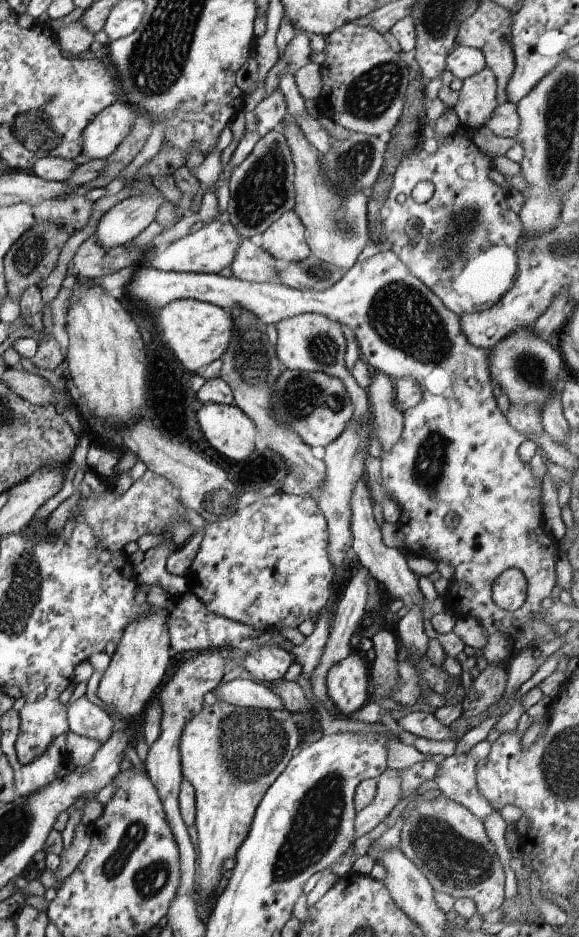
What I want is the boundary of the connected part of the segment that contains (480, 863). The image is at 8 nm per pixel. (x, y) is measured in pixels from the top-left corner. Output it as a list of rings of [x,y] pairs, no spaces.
[[[444,793],[433,800],[414,802],[411,813],[403,818],[399,842],[401,851],[422,871],[435,891],[445,892],[455,899],[471,898],[477,906],[478,914],[482,916],[500,910],[505,900],[506,876],[500,866],[494,845],[486,835],[483,822],[459,802],[450,800]]]

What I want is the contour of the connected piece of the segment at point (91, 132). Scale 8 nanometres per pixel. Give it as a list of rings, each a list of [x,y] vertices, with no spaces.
[[[124,100],[100,111],[83,132],[83,154],[91,159],[109,157],[124,140],[137,117],[137,109]]]

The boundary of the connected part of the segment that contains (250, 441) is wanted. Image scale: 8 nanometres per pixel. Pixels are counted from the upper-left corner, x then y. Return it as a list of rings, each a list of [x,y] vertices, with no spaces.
[[[206,403],[197,419],[206,440],[224,456],[244,460],[254,452],[257,428],[250,417],[235,404]]]

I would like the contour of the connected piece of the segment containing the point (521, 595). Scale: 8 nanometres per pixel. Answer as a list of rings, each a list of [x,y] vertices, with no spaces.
[[[506,569],[492,583],[493,601],[506,611],[515,611],[522,606],[527,595],[527,582],[521,570]]]

